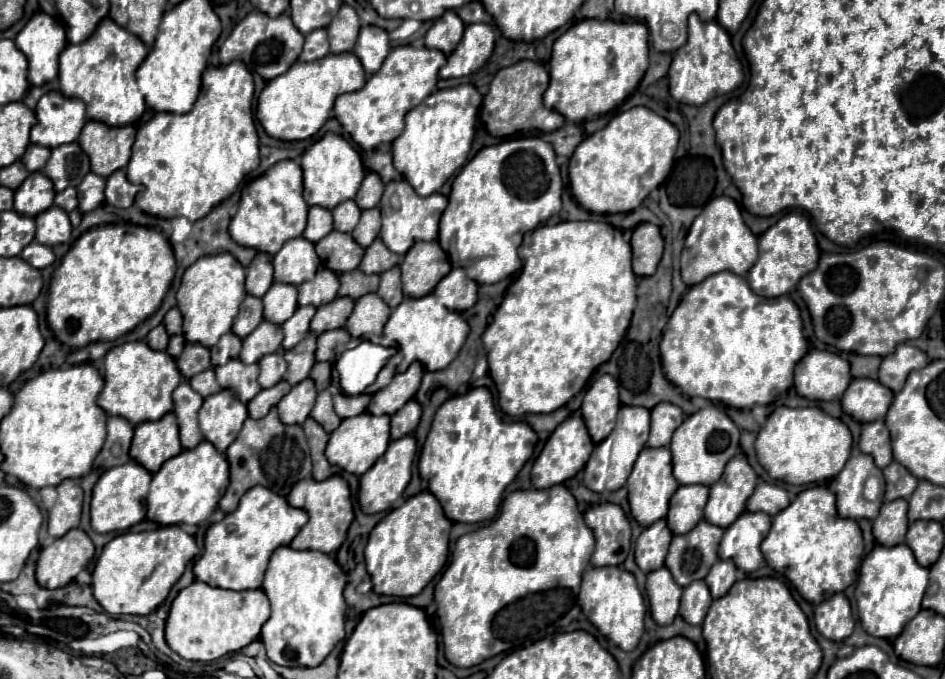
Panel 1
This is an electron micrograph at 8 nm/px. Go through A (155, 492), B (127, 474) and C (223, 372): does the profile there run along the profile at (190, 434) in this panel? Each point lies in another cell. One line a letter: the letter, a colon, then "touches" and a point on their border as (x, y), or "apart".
A: touches (194, 446)
B: apart
C: apart

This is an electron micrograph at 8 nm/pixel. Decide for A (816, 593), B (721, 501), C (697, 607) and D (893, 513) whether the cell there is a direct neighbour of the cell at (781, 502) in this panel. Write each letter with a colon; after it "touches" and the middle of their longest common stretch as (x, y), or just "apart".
A: touches (783, 509)
B: touches (751, 495)
C: apart
D: apart

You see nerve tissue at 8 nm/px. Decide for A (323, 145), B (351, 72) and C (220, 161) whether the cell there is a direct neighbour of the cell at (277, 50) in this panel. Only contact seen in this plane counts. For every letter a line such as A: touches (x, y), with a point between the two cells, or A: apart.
A: apart
B: touches (283, 73)
C: touches (240, 61)

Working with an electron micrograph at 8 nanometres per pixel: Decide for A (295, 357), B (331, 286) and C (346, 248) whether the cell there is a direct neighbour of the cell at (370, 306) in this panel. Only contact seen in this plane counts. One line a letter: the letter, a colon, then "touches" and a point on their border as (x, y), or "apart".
A: apart
B: apart
C: apart

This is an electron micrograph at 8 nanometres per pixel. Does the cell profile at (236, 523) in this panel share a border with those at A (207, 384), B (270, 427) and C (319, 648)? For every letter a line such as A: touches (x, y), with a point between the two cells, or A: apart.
A: apart
B: touches (250, 489)
C: touches (268, 562)

